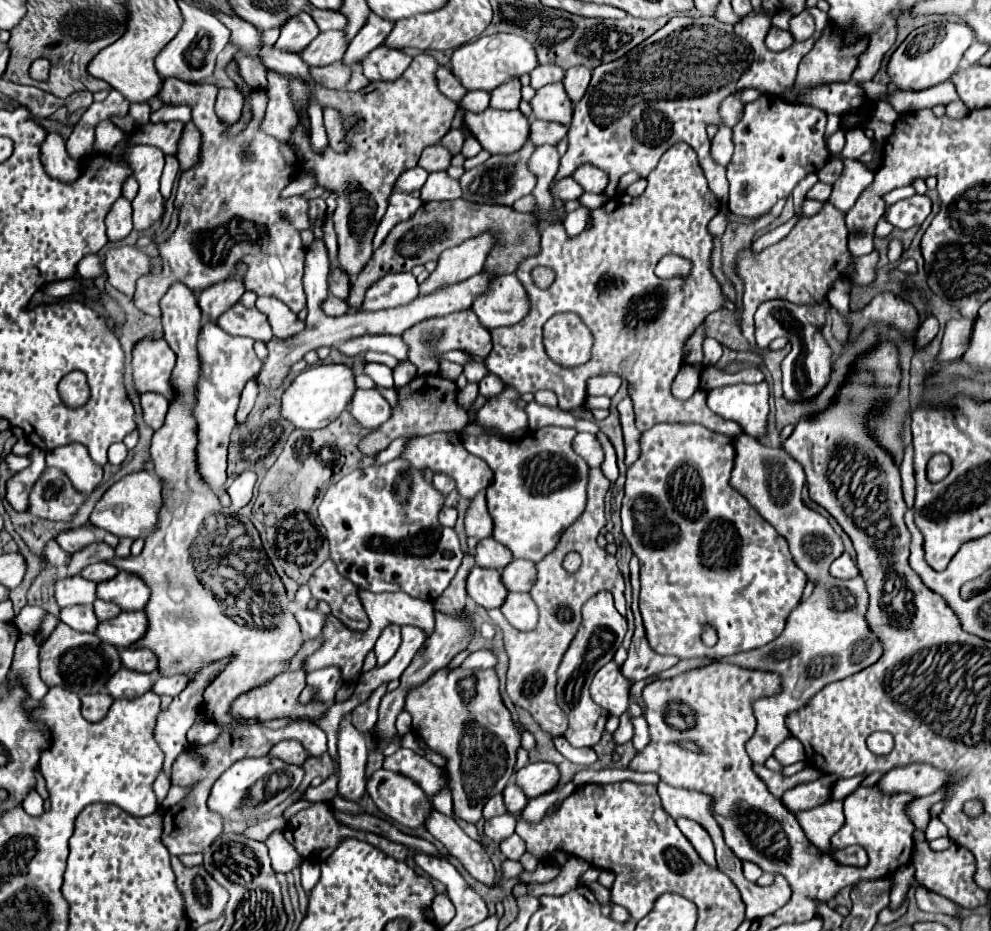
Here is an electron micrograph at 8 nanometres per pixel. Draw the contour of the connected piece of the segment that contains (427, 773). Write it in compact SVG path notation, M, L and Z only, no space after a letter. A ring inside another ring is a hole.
M398 748L392 756L384 760L384 768L392 772L400 772L404 776L410 776L414 782L422 786L422 790L432 796L440 790L444 780L440 778L442 770L434 764L430 764L424 756L412 752L410 748Z

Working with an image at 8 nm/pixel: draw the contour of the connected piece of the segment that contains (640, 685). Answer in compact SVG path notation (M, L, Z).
M649 677L643 680L640 680L632 685L630 690L630 696L640 705L642 712L644 713L644 702L640 699L642 695L642 690L650 683L658 680L657 677Z

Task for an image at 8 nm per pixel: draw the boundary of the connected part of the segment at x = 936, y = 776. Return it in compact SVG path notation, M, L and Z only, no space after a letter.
M910 764L892 769L877 783L885 795L910 794L914 798L934 794L946 782L946 774L930 764Z

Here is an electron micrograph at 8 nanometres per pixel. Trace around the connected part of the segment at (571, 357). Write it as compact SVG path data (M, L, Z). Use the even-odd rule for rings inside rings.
M556 314L544 324L548 356L562 366L580 366L590 360L592 334L576 314Z

